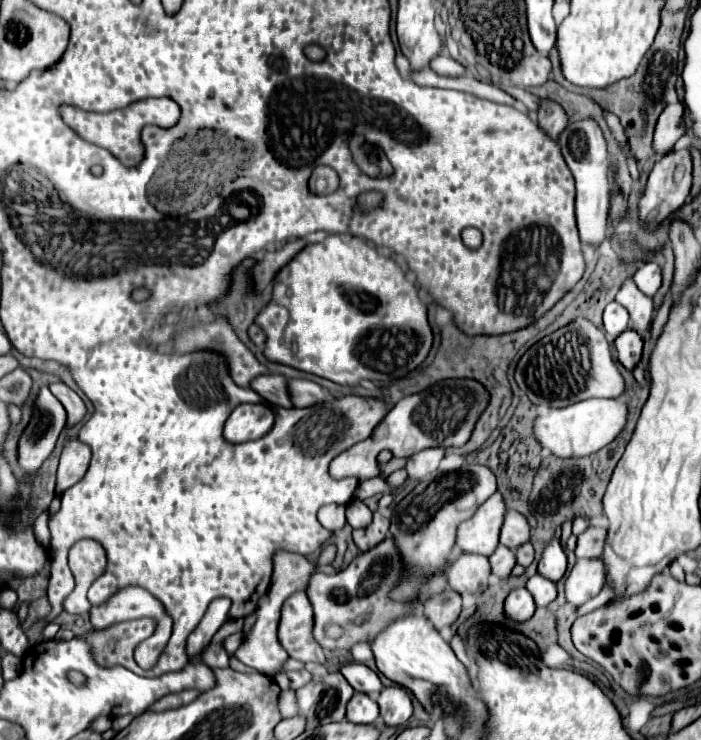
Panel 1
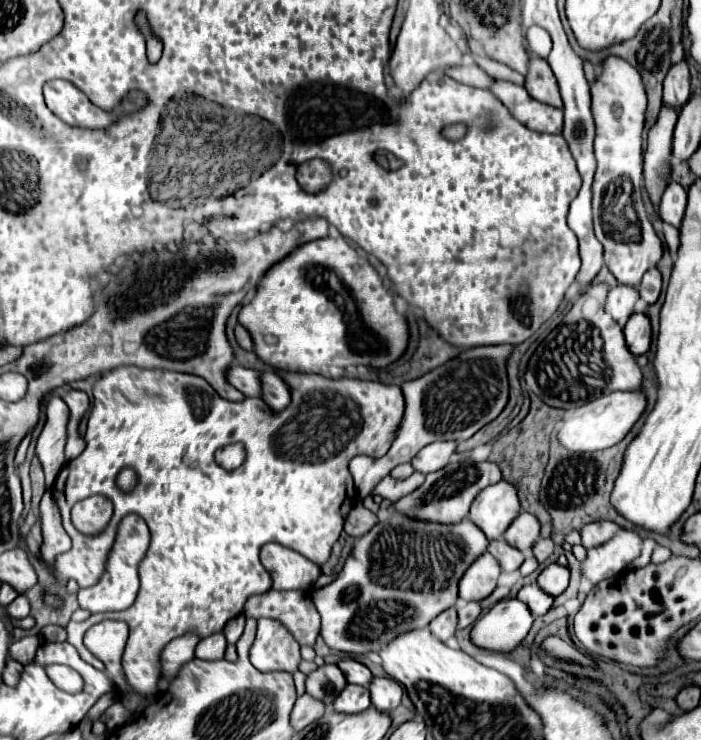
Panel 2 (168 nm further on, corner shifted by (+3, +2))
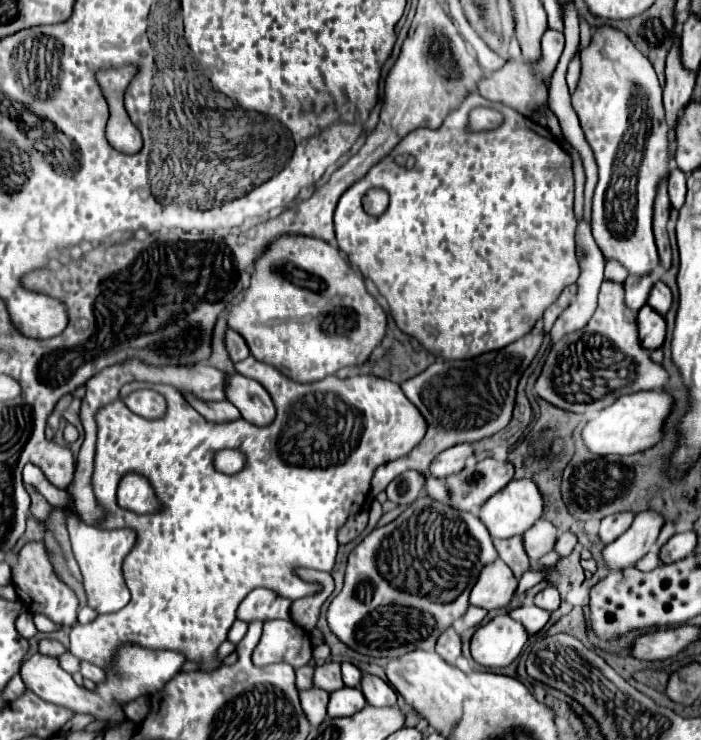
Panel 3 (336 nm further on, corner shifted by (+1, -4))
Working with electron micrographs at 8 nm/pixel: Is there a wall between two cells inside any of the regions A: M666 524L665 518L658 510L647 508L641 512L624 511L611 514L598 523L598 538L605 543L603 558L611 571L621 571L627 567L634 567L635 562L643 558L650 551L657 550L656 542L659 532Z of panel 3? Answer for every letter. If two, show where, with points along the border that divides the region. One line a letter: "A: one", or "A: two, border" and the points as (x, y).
A: two, border (636, 513), (627, 529), (606, 545)

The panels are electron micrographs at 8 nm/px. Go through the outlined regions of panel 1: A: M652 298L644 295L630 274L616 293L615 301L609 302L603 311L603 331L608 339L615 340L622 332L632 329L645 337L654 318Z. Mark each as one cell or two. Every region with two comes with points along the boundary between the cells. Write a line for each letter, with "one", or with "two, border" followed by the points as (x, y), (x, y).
A: two, border (615, 301), (628, 312), (629, 328)

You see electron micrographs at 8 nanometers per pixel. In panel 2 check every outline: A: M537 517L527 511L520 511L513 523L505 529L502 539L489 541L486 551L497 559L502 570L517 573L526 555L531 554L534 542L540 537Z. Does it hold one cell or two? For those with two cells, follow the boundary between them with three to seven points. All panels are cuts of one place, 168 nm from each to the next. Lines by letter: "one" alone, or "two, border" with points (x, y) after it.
A: two, border (502, 539), (513, 545), (525, 555)

